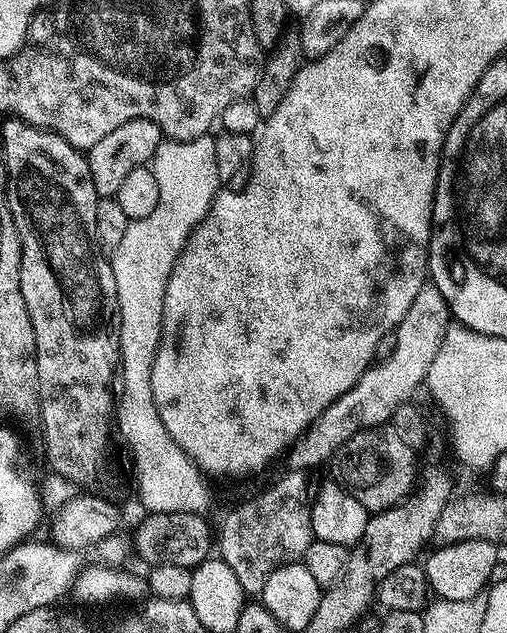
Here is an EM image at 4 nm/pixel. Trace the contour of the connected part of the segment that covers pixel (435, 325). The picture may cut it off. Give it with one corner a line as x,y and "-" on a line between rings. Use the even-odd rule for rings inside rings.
426,285
415,293
415,301
411,301
411,309
403,313
403,321
399,321
395,337
395,349
391,349
391,357
374,362
363,377
347,393
343,393
314,421
288,448
288,466
294,471
312,472
312,467
321,467
330,462
334,453
355,433
367,427
380,427
392,420
395,409
399,405
410,402
417,391
417,386
424,384
429,377
431,361
435,361
435,353
445,336
445,328
450,326
449,307
443,301
439,289

